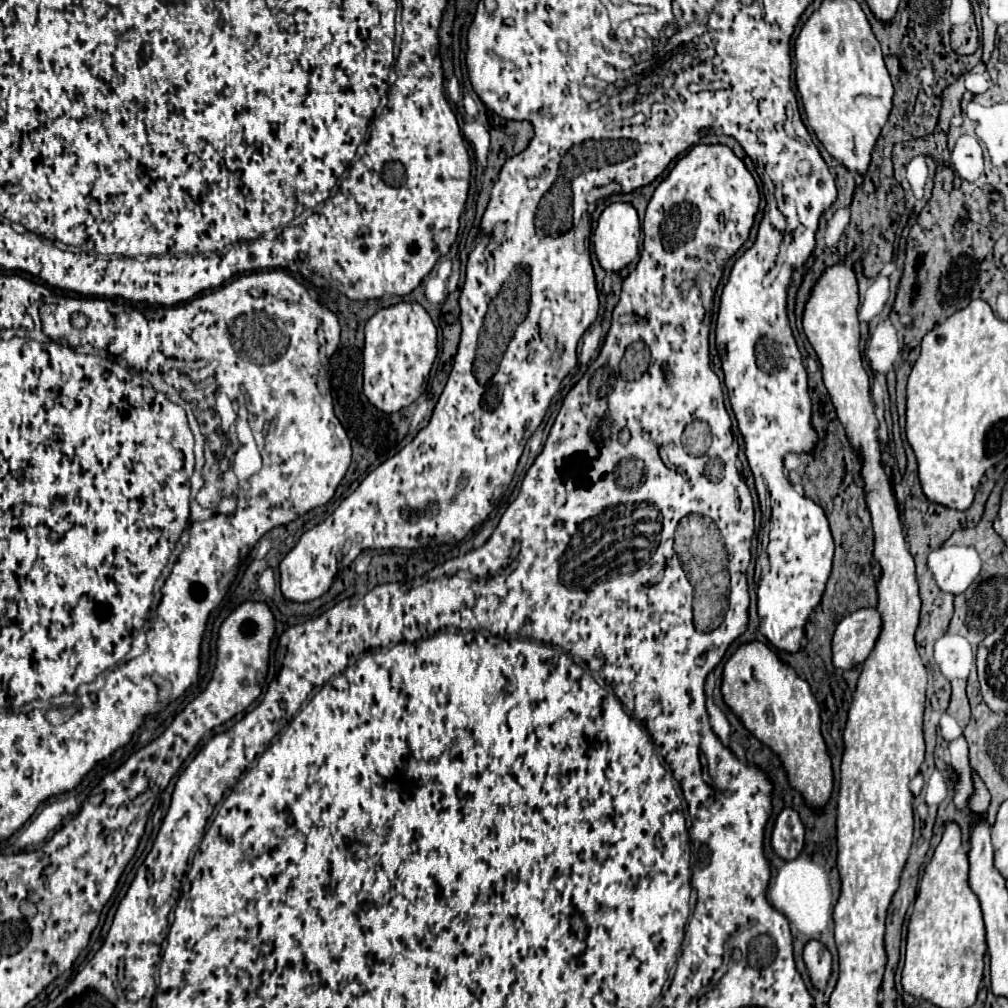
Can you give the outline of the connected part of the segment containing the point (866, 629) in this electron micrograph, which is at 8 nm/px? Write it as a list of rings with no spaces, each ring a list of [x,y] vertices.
[[[861,608],[845,616],[833,636],[833,664],[841,670],[851,670],[863,664],[873,650],[881,632],[881,614],[877,608]]]

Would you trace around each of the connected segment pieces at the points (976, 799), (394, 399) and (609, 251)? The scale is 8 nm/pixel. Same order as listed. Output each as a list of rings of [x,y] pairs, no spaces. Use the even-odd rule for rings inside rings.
[[[973,772],[973,786],[975,786],[975,794],[971,796],[971,808],[973,808],[973,812],[987,812],[987,808],[989,808],[989,792],[985,790],[985,784],[981,782],[981,778]]]
[[[399,302],[379,310],[365,324],[363,392],[367,400],[385,414],[409,406],[425,392],[425,382],[429,378],[435,356],[437,328],[421,304]]]
[[[617,202],[603,210],[593,232],[593,248],[603,270],[619,272],[639,254],[641,224],[631,204]]]

